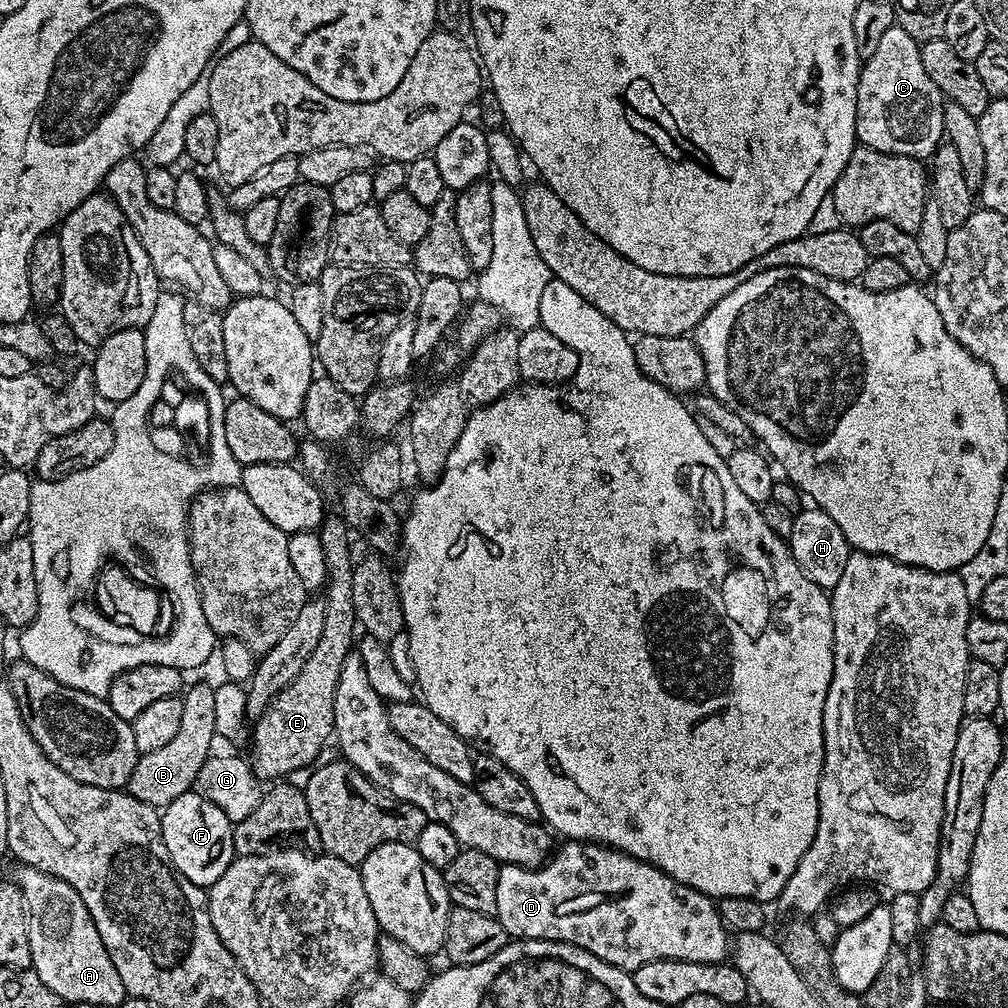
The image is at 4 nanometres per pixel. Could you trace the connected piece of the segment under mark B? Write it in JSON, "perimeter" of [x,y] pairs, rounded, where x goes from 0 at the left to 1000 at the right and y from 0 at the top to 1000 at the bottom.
{"perimeter":[[[194,679],[187,685],[181,690],[181,720],[177,720],[177,728],[173,728],[173,732],[169,732],[169,736],[158,744],[142,747],[125,779],[126,786],[137,792],[137,796],[145,796],[157,804],[173,796],[173,792],[181,792],[181,788],[191,785],[196,764],[200,764],[212,746],[210,734],[215,733],[212,718],[213,682],[210,679]]]}

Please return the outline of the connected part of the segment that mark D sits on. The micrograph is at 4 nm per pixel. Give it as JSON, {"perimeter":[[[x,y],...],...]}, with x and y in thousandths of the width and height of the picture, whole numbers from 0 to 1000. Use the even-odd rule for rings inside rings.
{"perimeter":[[[560,835],[539,861],[499,858],[494,867],[494,899],[490,908],[505,930],[566,937],[568,941],[589,946],[600,957],[616,962],[630,962],[650,952],[712,956],[724,944],[723,922],[703,890],[675,877],[647,857],[586,835]]]}

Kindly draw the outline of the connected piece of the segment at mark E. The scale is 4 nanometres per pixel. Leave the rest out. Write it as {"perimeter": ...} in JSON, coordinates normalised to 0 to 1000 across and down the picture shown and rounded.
{"perimeter":[[[320,544],[323,553],[325,577],[321,582],[323,601],[322,624],[314,644],[304,655],[296,673],[270,694],[265,705],[251,717],[250,766],[260,776],[284,772],[298,762],[311,759],[331,727],[331,690],[337,667],[344,651],[350,646],[355,625],[351,605],[350,565],[352,557],[349,544]]]}

